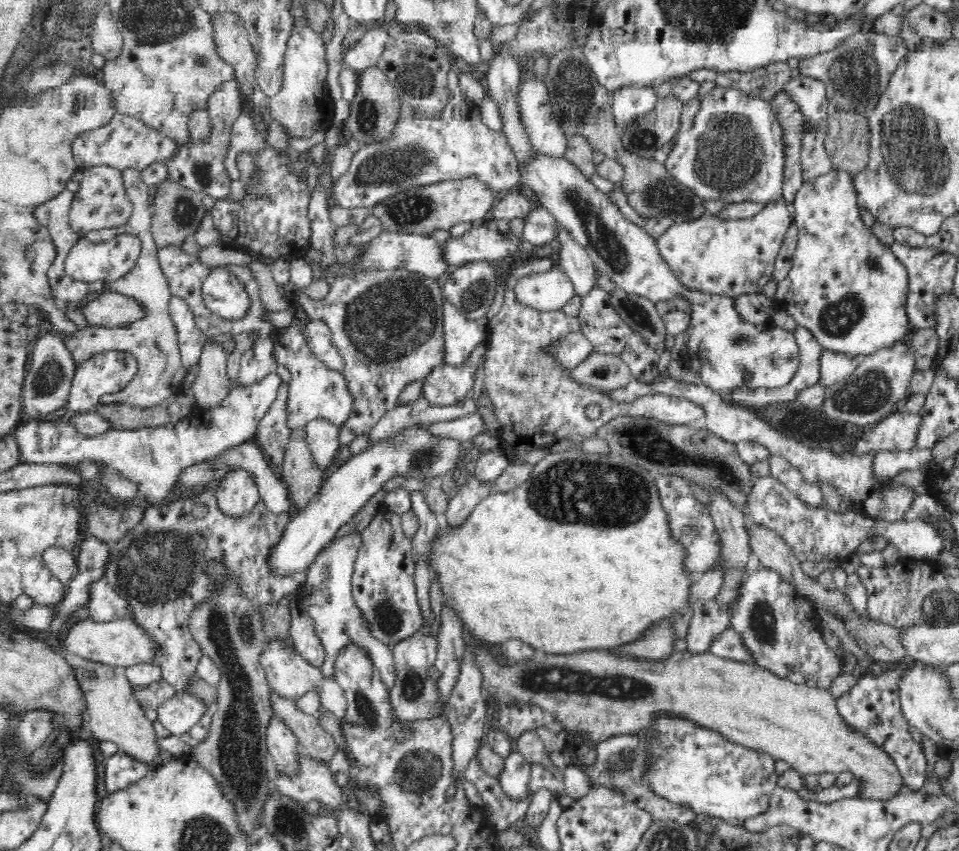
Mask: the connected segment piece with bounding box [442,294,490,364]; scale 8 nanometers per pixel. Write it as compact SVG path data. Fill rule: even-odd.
M442 294L443 333L445 334L446 351L449 354L448 364L460 364L474 347L488 336L488 322L484 317L470 322L463 317L456 305Z

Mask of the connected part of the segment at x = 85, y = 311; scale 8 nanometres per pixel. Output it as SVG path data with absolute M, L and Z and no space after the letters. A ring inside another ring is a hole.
M114 292L100 293L95 300L79 305L80 316L89 327L120 327L143 315L142 309L131 298Z

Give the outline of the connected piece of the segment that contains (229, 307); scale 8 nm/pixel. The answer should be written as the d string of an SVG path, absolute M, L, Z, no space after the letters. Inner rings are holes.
M218 264L208 269L201 295L210 312L227 322L238 322L254 314L254 300L246 283L232 271L231 265Z

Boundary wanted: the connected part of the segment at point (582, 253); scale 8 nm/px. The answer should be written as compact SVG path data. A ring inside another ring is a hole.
M561 230L560 244L562 245L557 260L557 265L569 276L575 295L580 300L590 296L596 283L596 271L588 253Z

